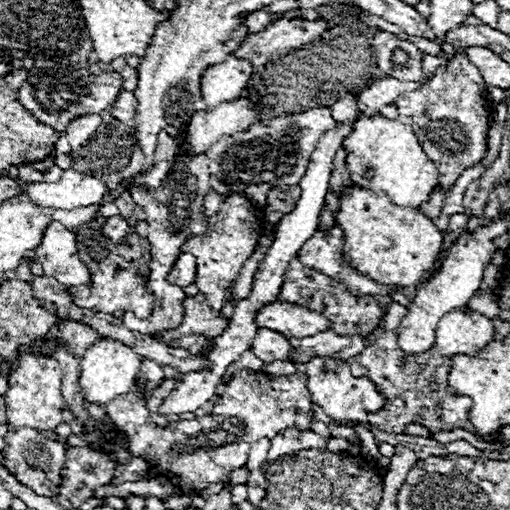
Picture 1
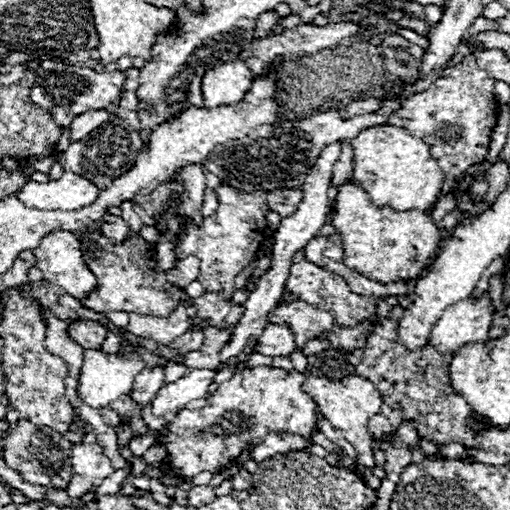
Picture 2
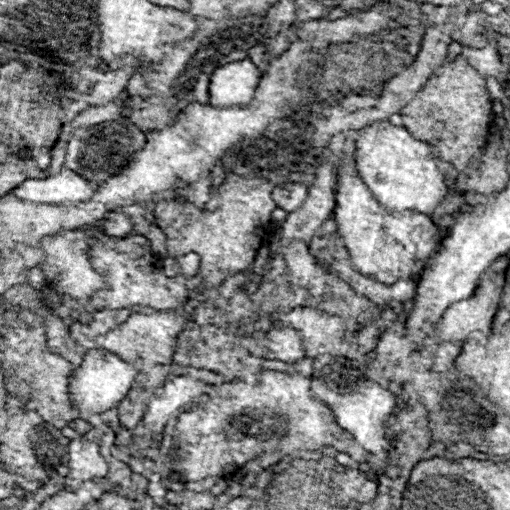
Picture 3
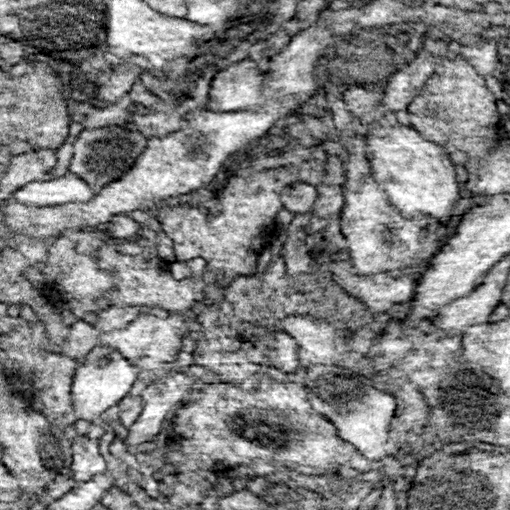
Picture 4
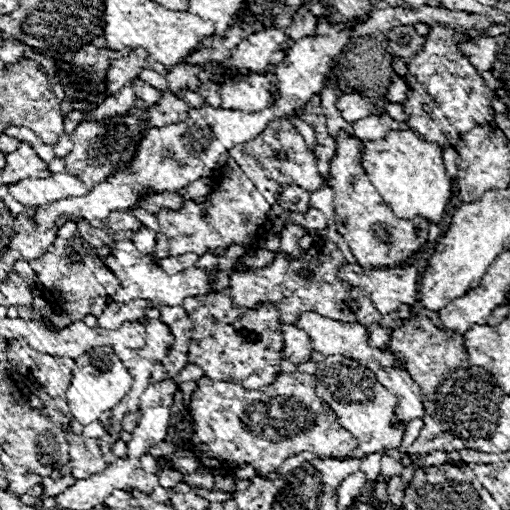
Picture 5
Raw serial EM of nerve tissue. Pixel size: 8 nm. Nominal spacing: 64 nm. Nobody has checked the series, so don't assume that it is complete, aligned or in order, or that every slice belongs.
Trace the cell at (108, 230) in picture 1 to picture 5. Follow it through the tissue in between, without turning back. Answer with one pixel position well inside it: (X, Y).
(121, 221)

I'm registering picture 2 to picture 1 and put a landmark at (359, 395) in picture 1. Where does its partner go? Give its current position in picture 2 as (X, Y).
(354, 396)

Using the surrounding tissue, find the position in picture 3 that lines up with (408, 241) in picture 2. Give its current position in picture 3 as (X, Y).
(409, 240)

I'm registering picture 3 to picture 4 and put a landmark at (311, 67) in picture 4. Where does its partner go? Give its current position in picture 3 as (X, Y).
(308, 75)

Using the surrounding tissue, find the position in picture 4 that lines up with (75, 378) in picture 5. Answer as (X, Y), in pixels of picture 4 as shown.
(78, 378)

